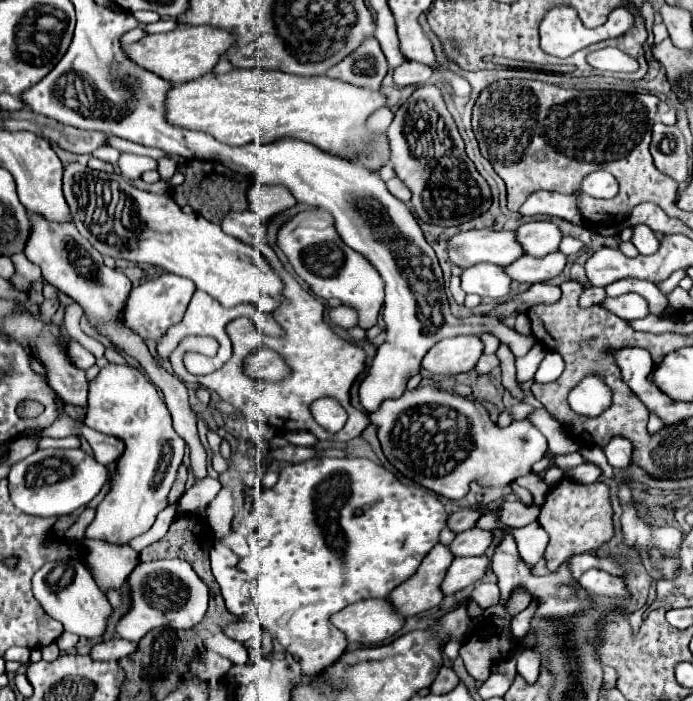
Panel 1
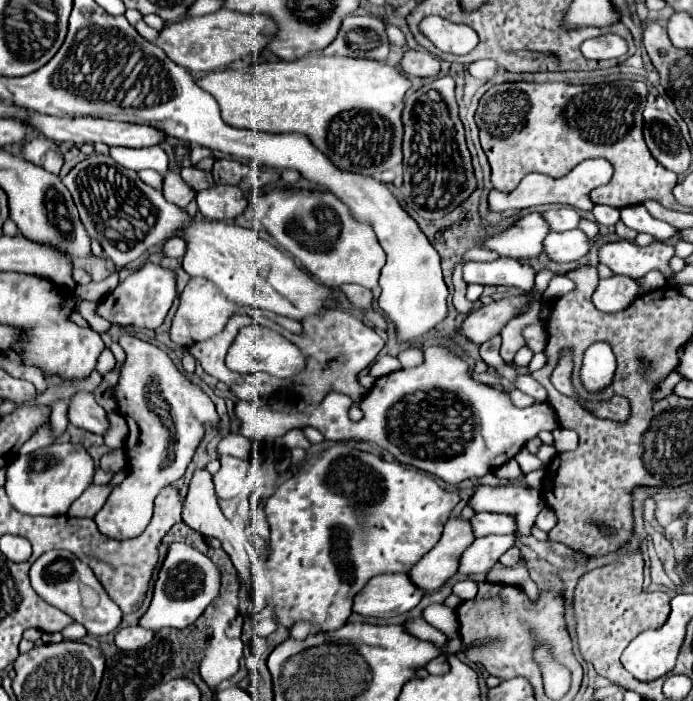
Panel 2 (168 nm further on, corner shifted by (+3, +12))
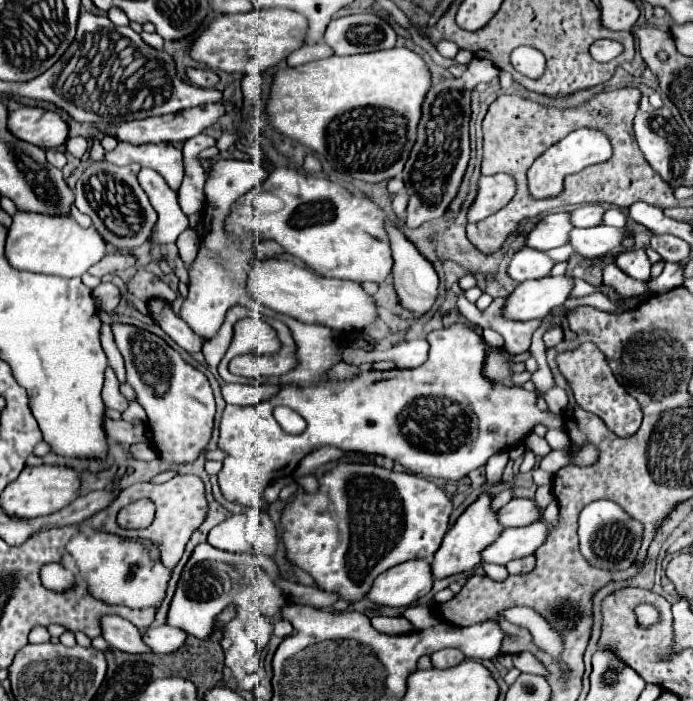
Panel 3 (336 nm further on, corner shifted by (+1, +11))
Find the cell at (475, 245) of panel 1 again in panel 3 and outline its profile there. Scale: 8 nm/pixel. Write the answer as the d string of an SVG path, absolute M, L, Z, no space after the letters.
M550 213L546 215L528 235L526 245L538 251L548 251L560 245L566 245L570 241L570 231L574 229L570 221L570 213Z

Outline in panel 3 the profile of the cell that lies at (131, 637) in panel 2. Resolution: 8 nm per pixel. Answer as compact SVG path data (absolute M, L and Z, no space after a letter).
M162 625L162 627L150 627L144 633L144 641L152 647L154 653L172 653L176 649L180 649L186 641L186 633L182 633L182 629L178 627L170 627L170 625Z

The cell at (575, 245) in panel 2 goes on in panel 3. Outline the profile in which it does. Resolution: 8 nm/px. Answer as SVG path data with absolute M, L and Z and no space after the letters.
M598 225L590 229L572 229L570 233L570 243L574 245L576 253L586 255L586 257L604 257L612 249L616 249L622 239L632 237L630 227L608 227L608 225Z

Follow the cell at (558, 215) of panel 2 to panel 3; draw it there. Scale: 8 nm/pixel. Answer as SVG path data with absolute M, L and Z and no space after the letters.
M598 203L582 205L582 207L572 211L572 225L576 225L576 227L598 227L598 225L602 225L604 213L606 213L606 207L598 205Z

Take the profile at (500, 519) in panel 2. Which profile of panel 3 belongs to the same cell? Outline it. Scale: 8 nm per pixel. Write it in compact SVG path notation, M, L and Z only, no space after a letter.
M516 497L498 511L498 519L506 527L530 525L530 523L538 521L540 515L542 515L540 507L536 505L534 499L528 499L528 497Z

